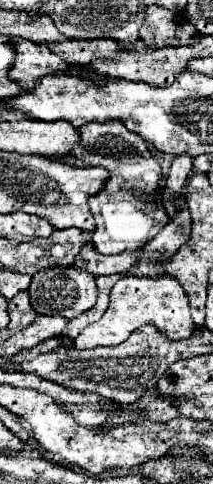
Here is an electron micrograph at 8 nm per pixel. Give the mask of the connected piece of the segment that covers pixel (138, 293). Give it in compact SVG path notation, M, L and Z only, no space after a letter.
M124 277L120 279L110 295L110 305L106 313L92 325L88 325L76 339L78 349L92 349L92 347L114 347L128 339L140 325L154 325L164 337L178 341L188 339L194 331L194 321L190 317L188 297L184 289L178 285L174 277Z

